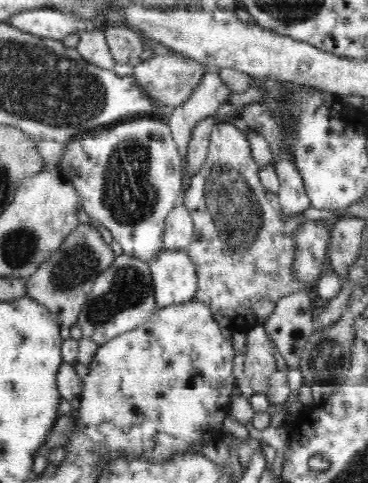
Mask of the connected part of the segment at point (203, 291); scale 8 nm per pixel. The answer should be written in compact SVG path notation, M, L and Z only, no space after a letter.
M217 123L213 128L205 163L192 181L192 188L182 197L194 223L194 240L186 251L197 272L194 299L209 308L219 330L248 334L253 328L271 320L281 299L306 292L307 287L315 283L299 279L294 265L299 255L296 235L304 225L314 224L317 220L309 220L301 213L284 212L278 194L270 193L261 181L261 168L251 156L247 134L233 124Z

